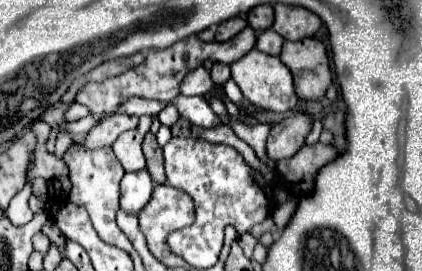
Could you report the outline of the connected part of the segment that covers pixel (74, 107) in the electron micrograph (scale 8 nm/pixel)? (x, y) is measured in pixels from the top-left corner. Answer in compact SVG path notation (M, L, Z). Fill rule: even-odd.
M73 102L73 104L69 106L67 114L65 114L67 122L73 122L73 120L79 120L79 118L83 118L83 116L89 116L89 108L85 108L83 104L77 104L77 102Z

